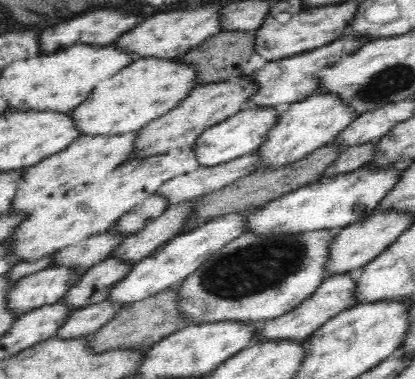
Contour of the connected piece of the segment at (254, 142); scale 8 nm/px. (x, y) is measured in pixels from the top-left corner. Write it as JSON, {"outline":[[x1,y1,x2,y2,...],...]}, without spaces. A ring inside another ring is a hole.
{"outline":[[250,107,243,111,238,111,234,116,229,116,227,120,219,124,212,125,196,139,192,147,192,156,196,159,196,164,200,167,215,167,231,160,252,155,260,146,268,130,276,125,279,110,256,110]]}

